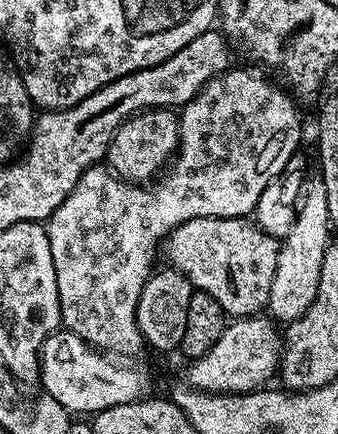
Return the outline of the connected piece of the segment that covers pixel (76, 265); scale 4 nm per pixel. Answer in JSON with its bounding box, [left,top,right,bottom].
[45,68,299,356]

